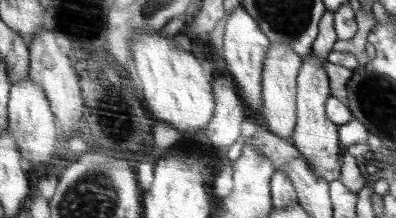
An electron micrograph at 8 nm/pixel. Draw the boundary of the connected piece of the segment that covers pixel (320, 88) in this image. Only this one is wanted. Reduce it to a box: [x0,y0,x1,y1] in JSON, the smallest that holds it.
[291,51,339,182]

